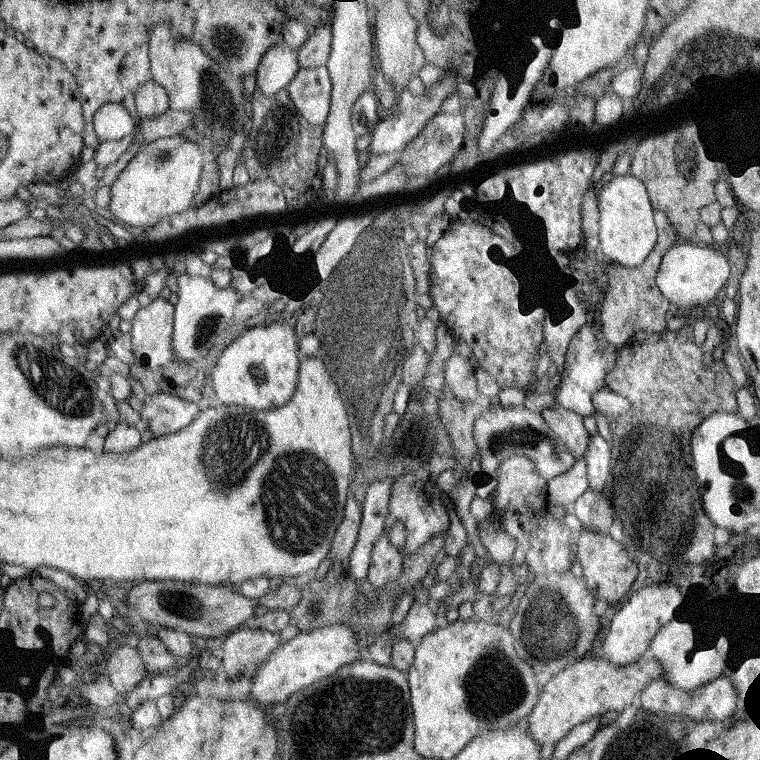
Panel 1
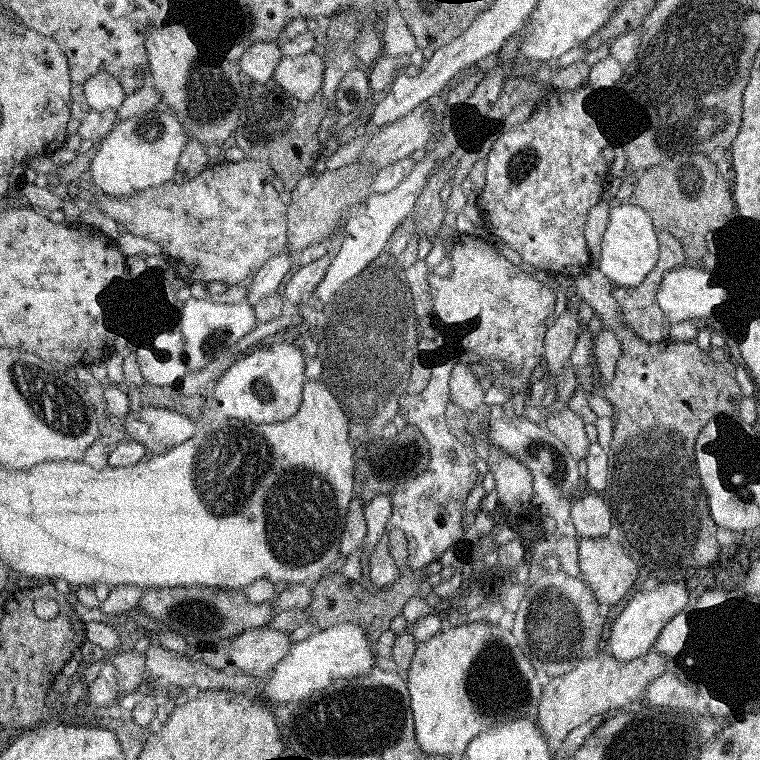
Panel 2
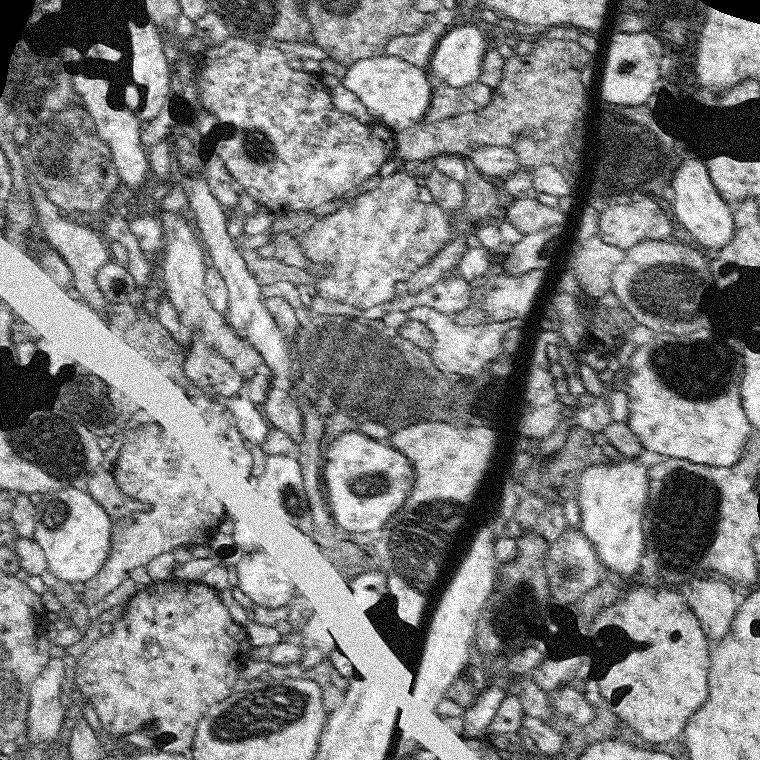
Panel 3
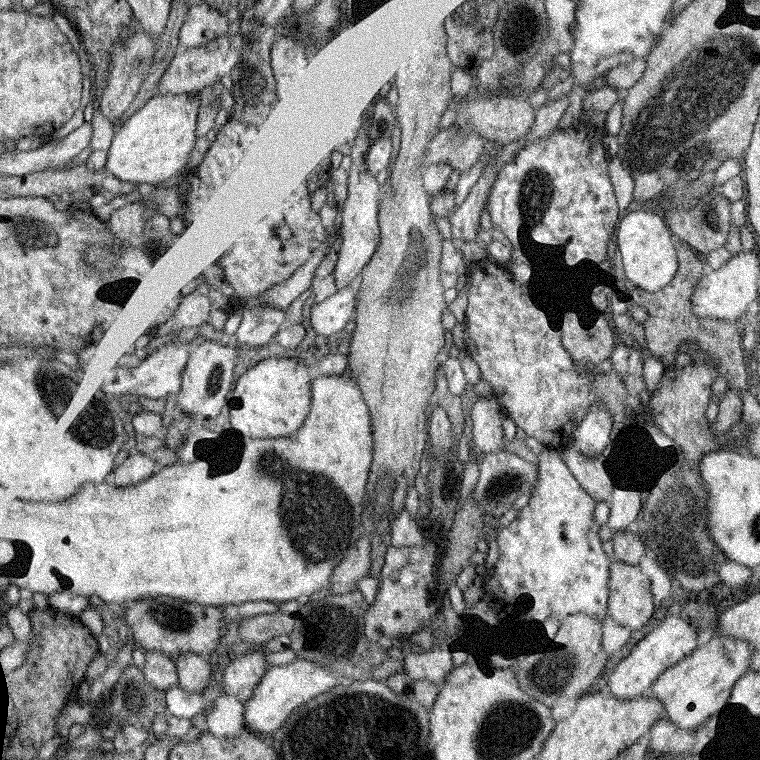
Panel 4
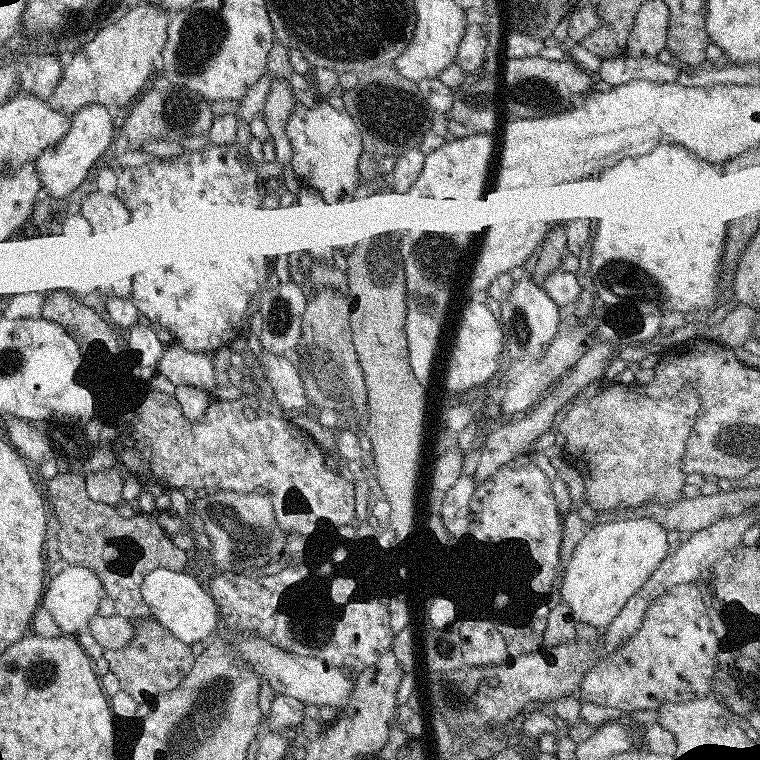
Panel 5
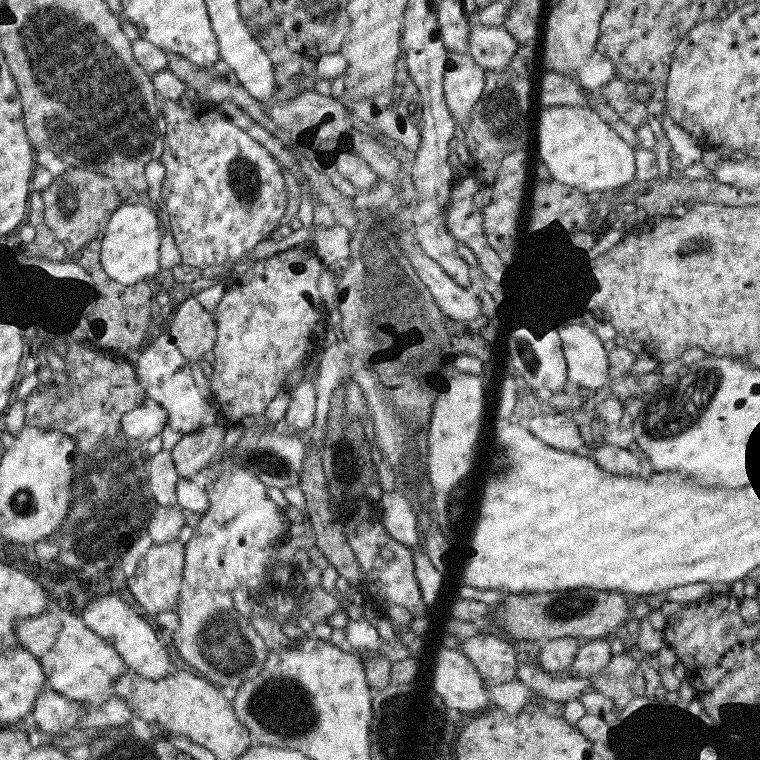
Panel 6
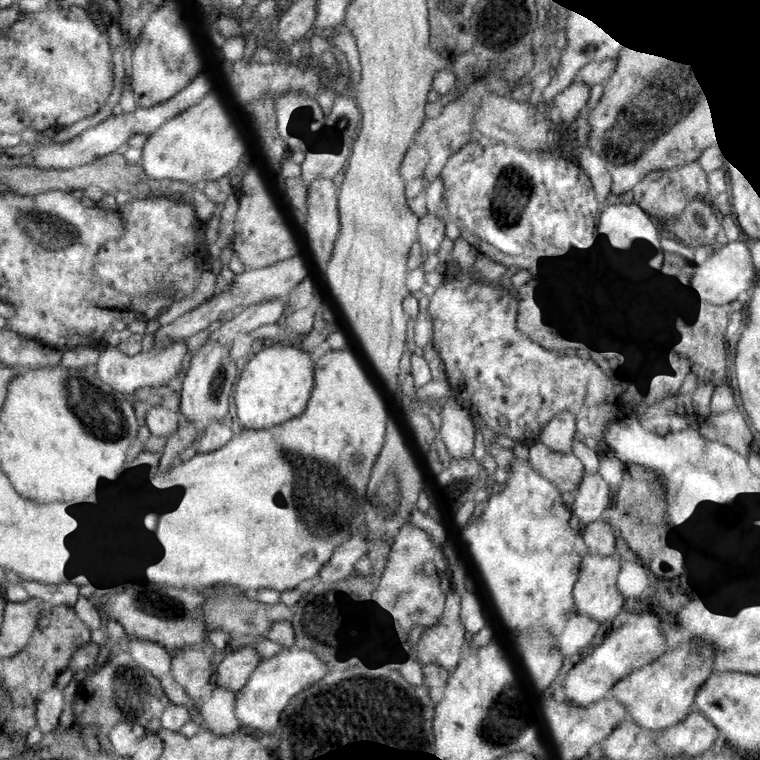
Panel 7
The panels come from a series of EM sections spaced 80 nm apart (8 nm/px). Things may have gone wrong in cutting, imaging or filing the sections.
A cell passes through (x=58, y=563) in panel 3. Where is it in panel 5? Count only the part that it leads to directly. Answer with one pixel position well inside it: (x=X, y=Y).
(x=611, y=562)

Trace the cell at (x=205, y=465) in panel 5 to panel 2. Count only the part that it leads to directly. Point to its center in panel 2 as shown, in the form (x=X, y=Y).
(x=488, y=305)

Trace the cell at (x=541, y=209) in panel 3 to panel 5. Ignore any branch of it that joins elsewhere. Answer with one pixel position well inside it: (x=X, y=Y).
(x=182, y=366)

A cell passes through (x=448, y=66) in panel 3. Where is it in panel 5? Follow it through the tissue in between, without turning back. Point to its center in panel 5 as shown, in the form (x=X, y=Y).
(x=72, y=597)

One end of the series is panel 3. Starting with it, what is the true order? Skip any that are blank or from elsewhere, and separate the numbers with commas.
3, 2, 1, 6, 4, 7, 5

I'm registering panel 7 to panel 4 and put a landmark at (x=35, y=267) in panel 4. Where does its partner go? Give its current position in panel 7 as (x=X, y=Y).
(x=58, y=271)

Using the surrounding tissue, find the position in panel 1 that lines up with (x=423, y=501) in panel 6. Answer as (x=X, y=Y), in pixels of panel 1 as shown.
(x=359, y=483)

